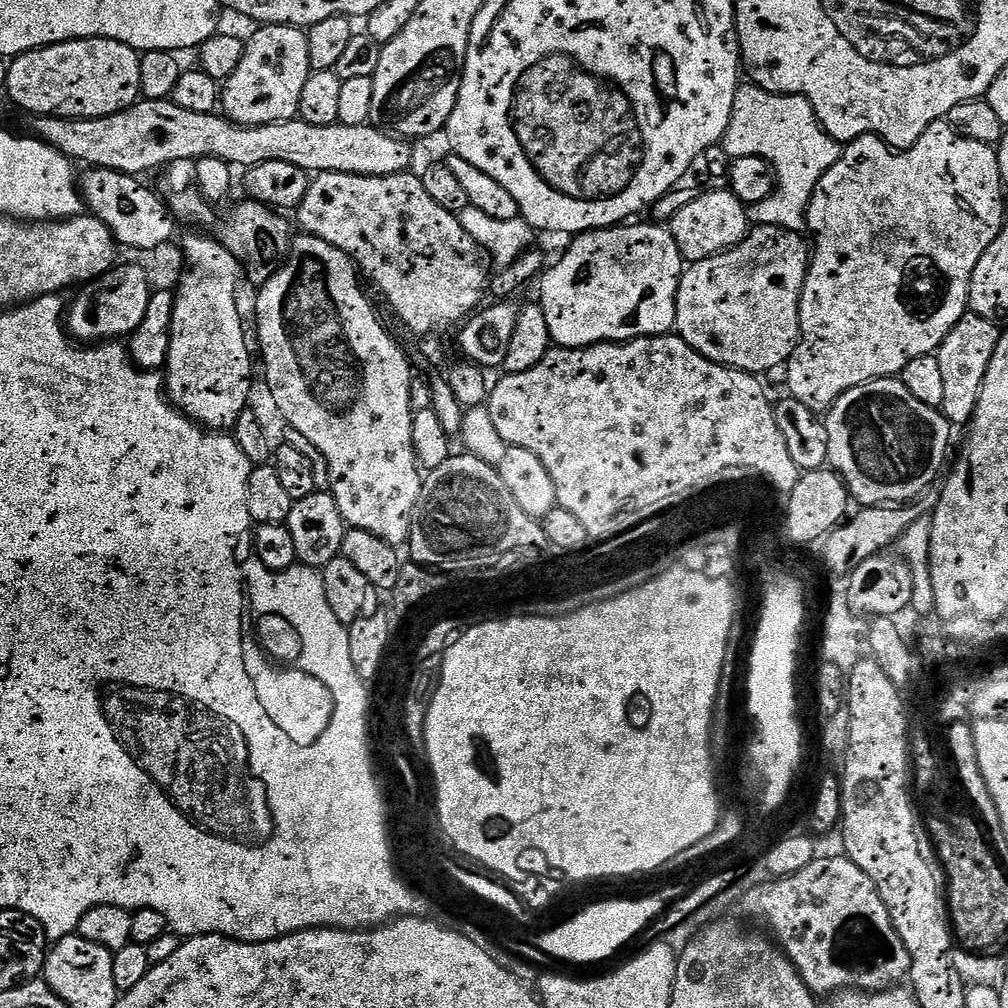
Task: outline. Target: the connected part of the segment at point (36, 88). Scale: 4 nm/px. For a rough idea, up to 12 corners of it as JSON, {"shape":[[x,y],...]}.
{"shape":[[67,40],[23,52],[3,87],[67,120],[141,99],[141,53]]}

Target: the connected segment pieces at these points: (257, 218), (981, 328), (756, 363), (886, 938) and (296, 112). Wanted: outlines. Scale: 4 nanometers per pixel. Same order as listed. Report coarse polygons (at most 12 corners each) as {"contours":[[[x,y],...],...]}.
{"contours":[[[249,198],[218,239],[247,283],[265,284],[294,232],[277,209]],[[965,314],[938,351],[949,425],[978,406],[1001,329]],[[765,224],[685,267],[675,331],[740,372],[787,365],[810,244]],[[843,854],[755,884],[817,997],[883,992],[910,954],[874,882]],[[308,33],[247,37],[219,107],[243,128],[300,115]]]}

